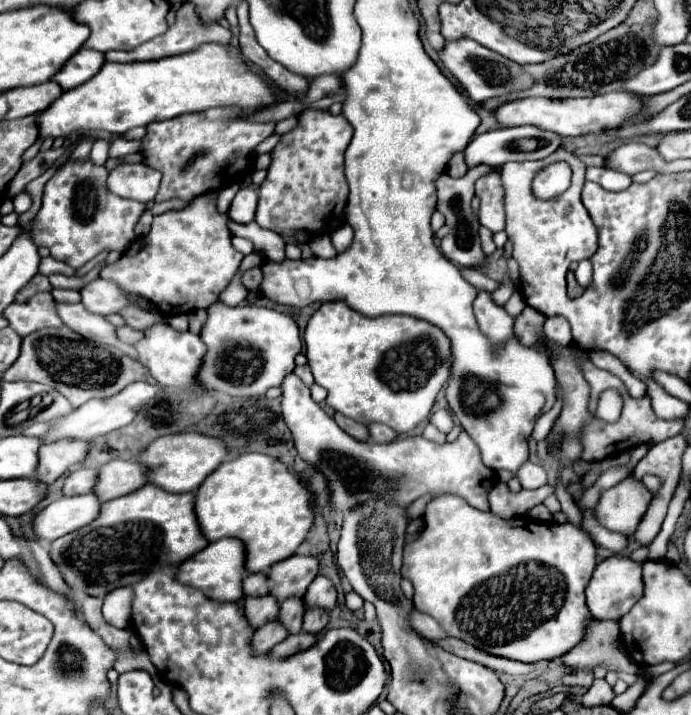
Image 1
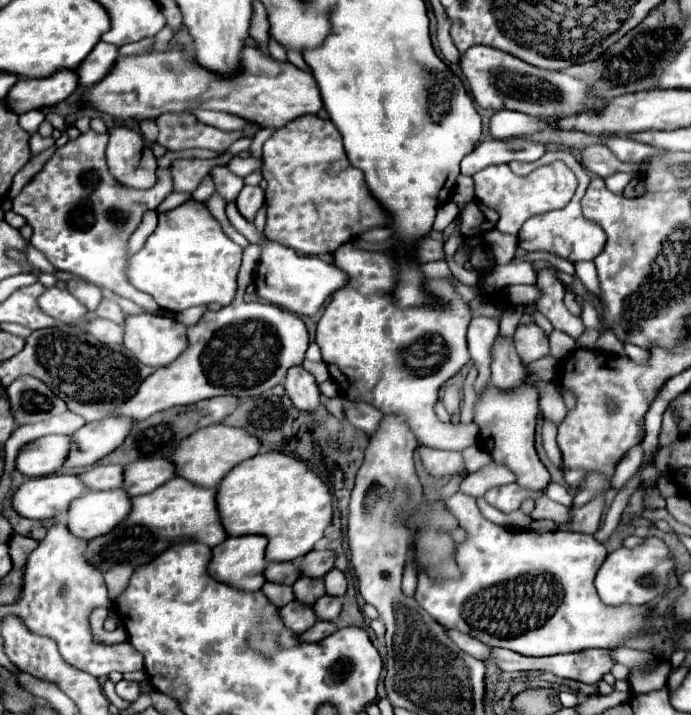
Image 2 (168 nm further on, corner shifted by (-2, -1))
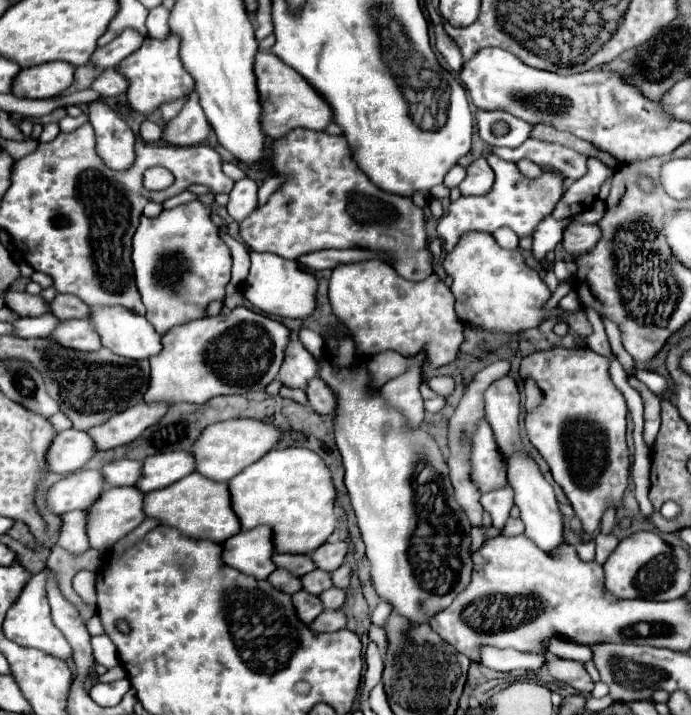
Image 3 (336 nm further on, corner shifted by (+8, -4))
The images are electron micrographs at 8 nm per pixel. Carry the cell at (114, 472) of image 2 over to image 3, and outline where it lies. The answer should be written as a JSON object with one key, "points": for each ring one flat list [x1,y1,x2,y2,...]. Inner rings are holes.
{"points":[[116,460,106,464,104,480,108,486,134,486,142,476,142,462,140,460]]}

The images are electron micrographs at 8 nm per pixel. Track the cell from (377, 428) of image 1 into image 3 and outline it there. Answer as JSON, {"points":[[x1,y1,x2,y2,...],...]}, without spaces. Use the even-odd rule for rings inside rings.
{"points":[[314,376,308,384,306,384,306,396,310,406,324,416,332,416,332,408,336,408,336,396,332,394,332,390,318,378]]}

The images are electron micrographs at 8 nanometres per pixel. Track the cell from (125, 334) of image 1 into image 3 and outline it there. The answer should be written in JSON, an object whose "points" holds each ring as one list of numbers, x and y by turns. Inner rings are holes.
{"points":[[62,320,48,338,62,348,72,348,78,352,96,352,102,348,100,336,92,330,88,320]]}

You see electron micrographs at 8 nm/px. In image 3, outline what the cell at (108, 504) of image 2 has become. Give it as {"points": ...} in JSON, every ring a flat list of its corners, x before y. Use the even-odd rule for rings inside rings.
{"points":[[120,486,120,488,108,488,104,490,100,502,96,506,90,506,90,522,88,522,88,538,90,546,108,552,120,538,124,538,128,532,132,532,136,526,142,524,144,516,144,492,136,486]]}

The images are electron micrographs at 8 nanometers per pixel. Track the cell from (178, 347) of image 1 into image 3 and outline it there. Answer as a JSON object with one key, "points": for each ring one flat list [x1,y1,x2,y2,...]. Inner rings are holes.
{"points":[[92,306,90,322,94,324,94,330,100,336,102,346,112,350,114,354,120,354,120,356,132,358,132,360,146,360,160,352,162,336,156,334,154,326,144,316,134,314,132,310,128,310,124,306]]}

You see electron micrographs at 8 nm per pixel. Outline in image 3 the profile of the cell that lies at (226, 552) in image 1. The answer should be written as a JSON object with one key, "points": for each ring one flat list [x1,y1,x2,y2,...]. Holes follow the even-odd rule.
{"points":[[258,526,252,530,242,530,236,536,228,538,224,542,224,562,228,562,228,566,236,566,240,570,244,570,244,574,252,574,254,578,266,580,274,570,276,564,272,562,274,556,274,532,270,530,270,526]]}

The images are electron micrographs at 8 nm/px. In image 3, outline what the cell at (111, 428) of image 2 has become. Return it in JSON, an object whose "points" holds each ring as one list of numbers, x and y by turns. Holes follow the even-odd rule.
{"points":[[152,402,152,404,136,404,120,414,114,414,104,426,96,426,88,430,96,442,98,450,110,450,122,444,128,444,142,436,142,432,164,418,168,412,168,402]]}

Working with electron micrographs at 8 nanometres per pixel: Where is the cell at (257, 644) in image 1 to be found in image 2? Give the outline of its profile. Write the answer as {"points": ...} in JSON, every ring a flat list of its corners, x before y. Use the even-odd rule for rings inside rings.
{"points":[[292,601,286,607,282,607,280,609,280,619,282,619,284,627,290,629,296,635,310,629,316,623,316,615,314,615,312,607,306,607,306,605,298,603,298,601]]}

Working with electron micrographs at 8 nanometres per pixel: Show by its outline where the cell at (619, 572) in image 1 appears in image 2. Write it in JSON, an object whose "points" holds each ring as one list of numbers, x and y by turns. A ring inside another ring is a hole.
{"points":[[648,537,644,545,626,549,620,547,612,551,606,561,602,563,598,575,596,575,596,591,606,605,644,605,650,599,654,599,658,593,664,591,668,583,668,573,674,569,674,561,668,557,668,547,664,541,656,537]]}

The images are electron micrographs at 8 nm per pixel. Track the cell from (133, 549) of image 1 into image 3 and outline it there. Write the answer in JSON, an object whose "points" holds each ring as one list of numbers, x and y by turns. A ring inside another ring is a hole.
{"points":[[190,474,168,488,154,490,146,494,146,516,158,518,166,526,176,526,186,536,196,538,212,538,214,542,224,542,230,536,238,534,240,520,232,510,232,498,226,482,212,482,210,478,202,478,202,474]]}

